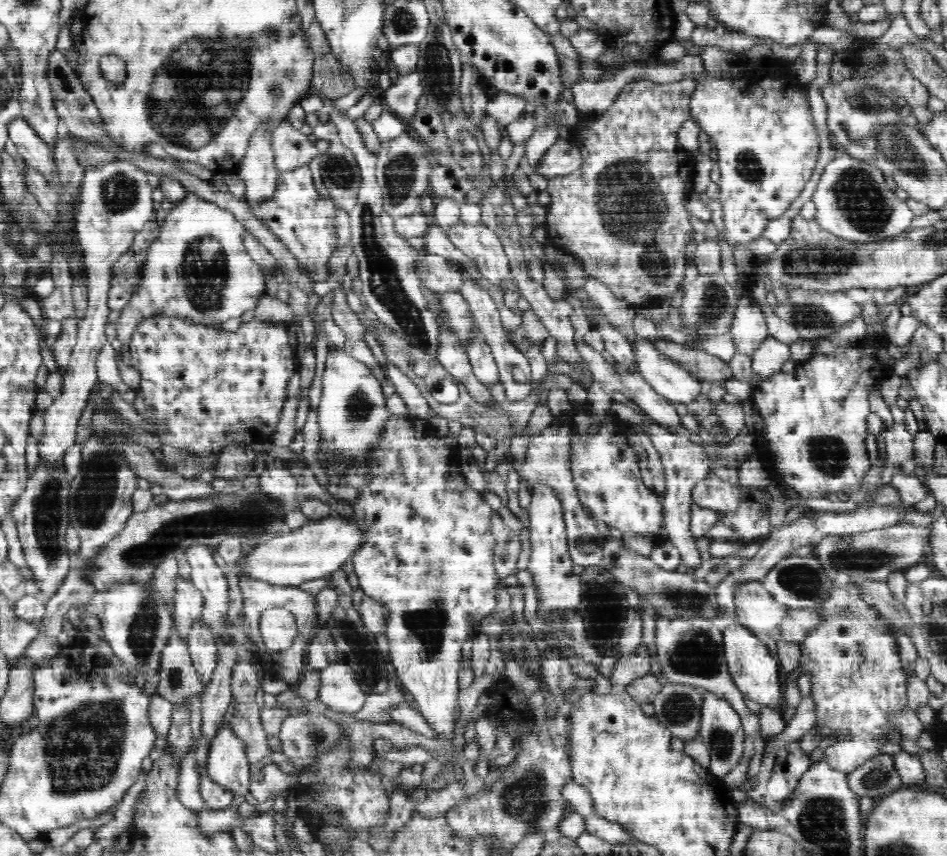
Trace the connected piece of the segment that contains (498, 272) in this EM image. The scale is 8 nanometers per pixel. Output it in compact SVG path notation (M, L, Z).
M459 220L447 236L457 250L476 262L483 283L496 286L512 276L502 242L482 220L474 224Z

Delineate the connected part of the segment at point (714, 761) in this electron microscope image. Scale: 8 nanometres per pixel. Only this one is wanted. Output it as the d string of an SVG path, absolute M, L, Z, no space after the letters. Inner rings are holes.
M706 691L702 693L703 704L701 708L701 730L699 736L710 755L710 772L719 779L730 774L742 760L744 754L744 730L738 713L733 706L718 695Z

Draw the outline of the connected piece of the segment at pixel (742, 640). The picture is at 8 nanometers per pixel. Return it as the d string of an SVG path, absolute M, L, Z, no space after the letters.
M736 621L726 622L722 626L723 645L728 664L728 671L738 686L742 695L754 703L768 708L776 709L776 706L782 702L782 684L780 684L780 666L776 658L770 656L768 648L760 642L760 637L745 625Z

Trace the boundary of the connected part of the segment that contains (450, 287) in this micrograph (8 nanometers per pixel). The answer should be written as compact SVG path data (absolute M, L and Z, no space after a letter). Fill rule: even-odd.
M422 254L419 260L419 270L422 273L424 287L431 292L460 292L462 288L462 271L455 262L450 262L442 256Z

